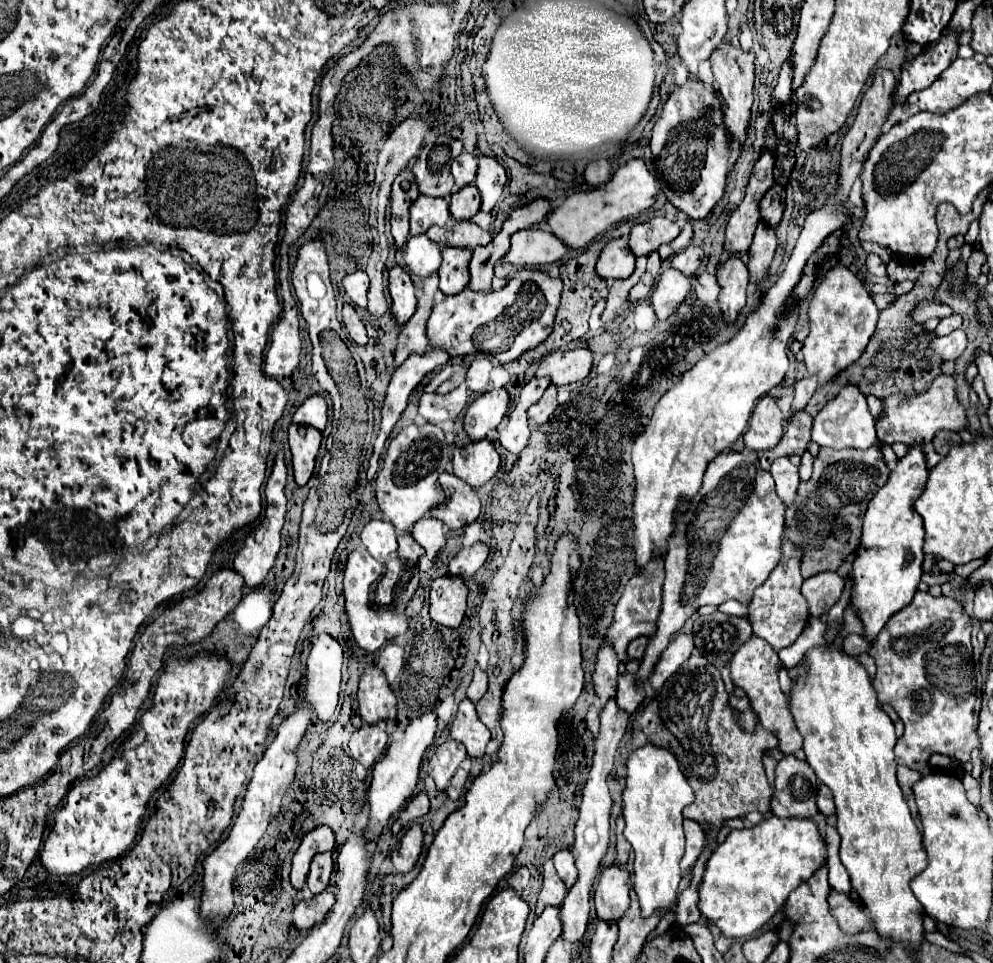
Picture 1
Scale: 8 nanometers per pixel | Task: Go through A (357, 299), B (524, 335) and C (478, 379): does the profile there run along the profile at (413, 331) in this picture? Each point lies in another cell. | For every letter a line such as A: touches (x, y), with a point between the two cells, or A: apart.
A: apart
B: touches (427, 324)
C: apart

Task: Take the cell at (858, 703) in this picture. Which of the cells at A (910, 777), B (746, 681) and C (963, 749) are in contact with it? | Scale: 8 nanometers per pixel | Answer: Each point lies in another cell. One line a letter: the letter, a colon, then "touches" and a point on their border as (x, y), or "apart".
A: touches (903, 794)
B: touches (794, 723)
C: touches (875, 691)

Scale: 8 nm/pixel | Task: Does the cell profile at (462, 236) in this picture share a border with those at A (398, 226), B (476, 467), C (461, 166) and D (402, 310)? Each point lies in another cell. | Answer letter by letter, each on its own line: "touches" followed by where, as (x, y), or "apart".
A: apart
B: apart
C: apart
D: apart

